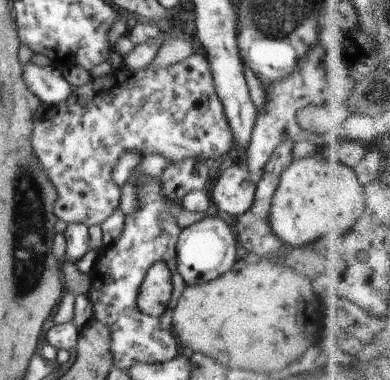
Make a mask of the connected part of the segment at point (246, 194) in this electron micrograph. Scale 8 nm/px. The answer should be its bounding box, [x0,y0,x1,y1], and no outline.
[211,165,255,218]

